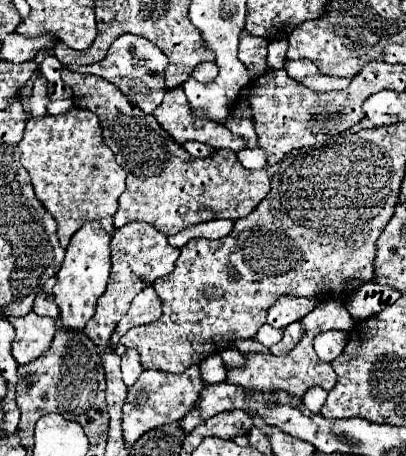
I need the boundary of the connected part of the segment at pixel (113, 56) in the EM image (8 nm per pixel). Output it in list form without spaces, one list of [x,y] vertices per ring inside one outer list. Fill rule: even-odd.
[[[123,34],[111,44],[111,48],[103,60],[99,60],[95,64],[87,64],[87,66],[71,65],[67,67],[74,72],[101,76],[101,78],[109,80],[119,90],[127,90],[127,98],[133,104],[137,104],[143,112],[151,112],[163,100],[163,94],[165,94],[163,72],[165,72],[167,64],[169,64],[167,56],[157,46],[153,46],[149,40],[133,36],[133,34]]]

